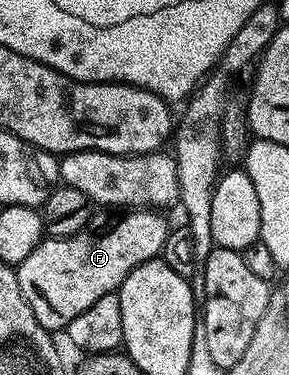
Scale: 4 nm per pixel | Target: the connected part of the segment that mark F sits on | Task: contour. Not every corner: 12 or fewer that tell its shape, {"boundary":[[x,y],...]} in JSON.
{"boundary":[[131,209],[44,238],[18,264],[46,331],[64,330],[162,252],[169,223]]}

